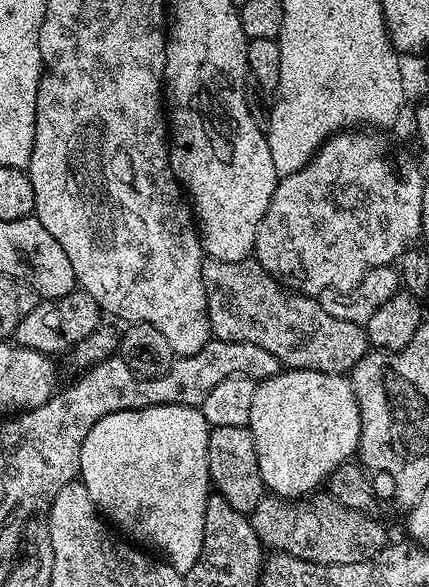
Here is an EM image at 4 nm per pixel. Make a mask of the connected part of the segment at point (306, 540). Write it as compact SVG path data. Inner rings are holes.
M277 496L263 497L253 514L249 515L252 528L263 547L270 552L291 554L305 562L339 566L372 560L387 546L386 530L376 519L370 518L374 516L361 510L344 508L344 504L329 496L317 498L287 500Z

